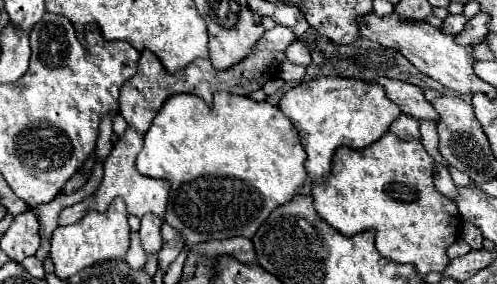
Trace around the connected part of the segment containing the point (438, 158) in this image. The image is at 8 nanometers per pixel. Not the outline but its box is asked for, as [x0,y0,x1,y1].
[419,122,449,168]

